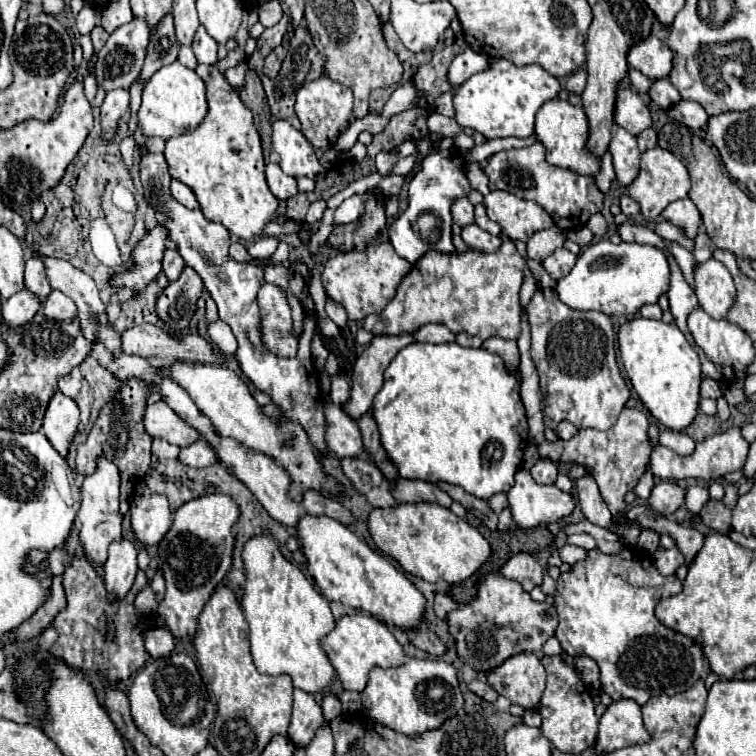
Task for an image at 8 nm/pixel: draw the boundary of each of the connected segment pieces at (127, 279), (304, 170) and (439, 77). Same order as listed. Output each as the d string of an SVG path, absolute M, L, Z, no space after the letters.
M157 224L153 230L149 230L133 250L135 266L123 274L115 274L111 284L129 288L133 292L145 290L145 286L151 280L155 280L157 274L161 272L161 260L163 260L167 238L169 238L169 230L161 224Z
M287 120L273 122L273 150L279 154L279 166L287 176L299 178L307 176L313 180L325 178L327 170L319 164L315 150L305 140L305 136L295 130Z
M457 38L455 44L443 48L441 52L435 52L435 54L433 54L433 60L417 70L413 82L415 82L417 88L421 88L421 90L425 92L427 104L433 106L433 102L435 102L435 98L437 98L439 94L451 92L451 84L447 82L447 68L449 68L449 64L451 64L451 60L453 60L459 52L463 52L463 50L467 50L467 48L469 48L467 42L465 42L463 38Z

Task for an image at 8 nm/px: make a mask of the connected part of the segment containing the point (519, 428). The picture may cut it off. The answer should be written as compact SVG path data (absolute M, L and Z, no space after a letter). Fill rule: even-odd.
M413 342L403 348L385 370L385 384L373 400L381 444L389 460L397 464L399 476L425 482L443 480L483 500L497 492L507 492L515 482L515 472L521 468L523 448L529 436L519 386L521 372L509 372L505 360L485 348L463 348L455 342Z

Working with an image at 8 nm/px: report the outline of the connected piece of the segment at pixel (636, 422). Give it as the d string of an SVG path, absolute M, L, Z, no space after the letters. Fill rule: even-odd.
M623 408L619 420L605 432L599 430L579 430L571 440L557 440L545 442L539 446L541 458L549 458L553 462L575 462L587 468L587 472L597 480L601 496L605 498L611 514L619 518L619 528L629 528L625 524L625 510L627 504L623 502L625 492L633 490L639 476L647 470L647 462L651 456L651 444L647 436L647 414L639 408Z

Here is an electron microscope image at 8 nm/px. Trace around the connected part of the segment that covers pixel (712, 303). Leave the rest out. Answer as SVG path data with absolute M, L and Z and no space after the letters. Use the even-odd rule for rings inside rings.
M709 260L695 268L695 294L699 306L715 320L727 318L735 302L735 284L729 270L719 260Z

